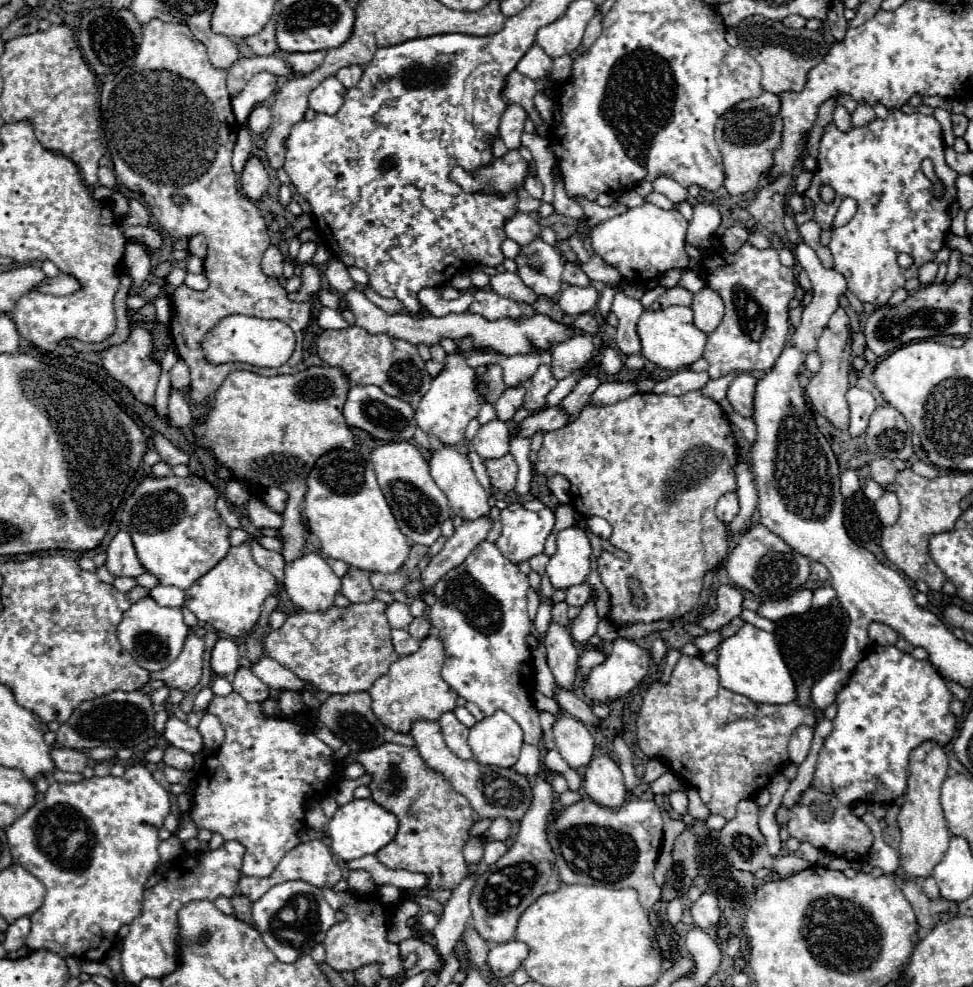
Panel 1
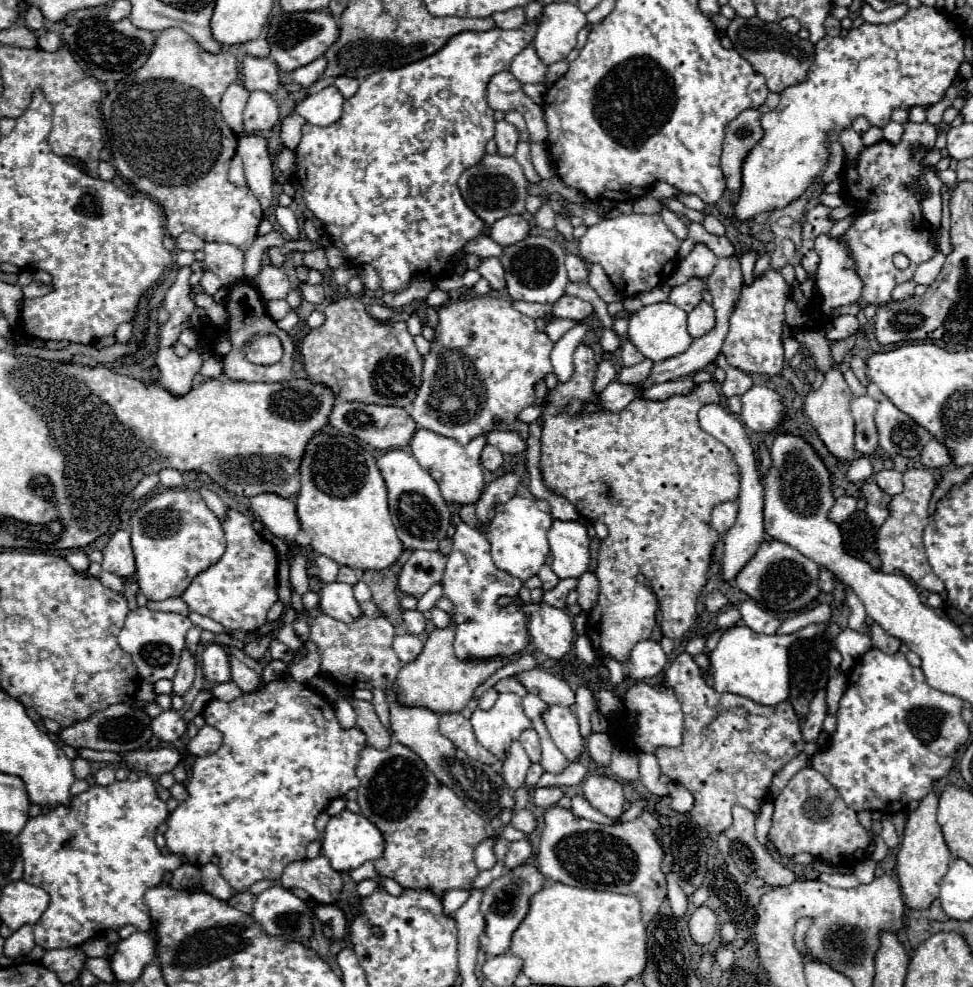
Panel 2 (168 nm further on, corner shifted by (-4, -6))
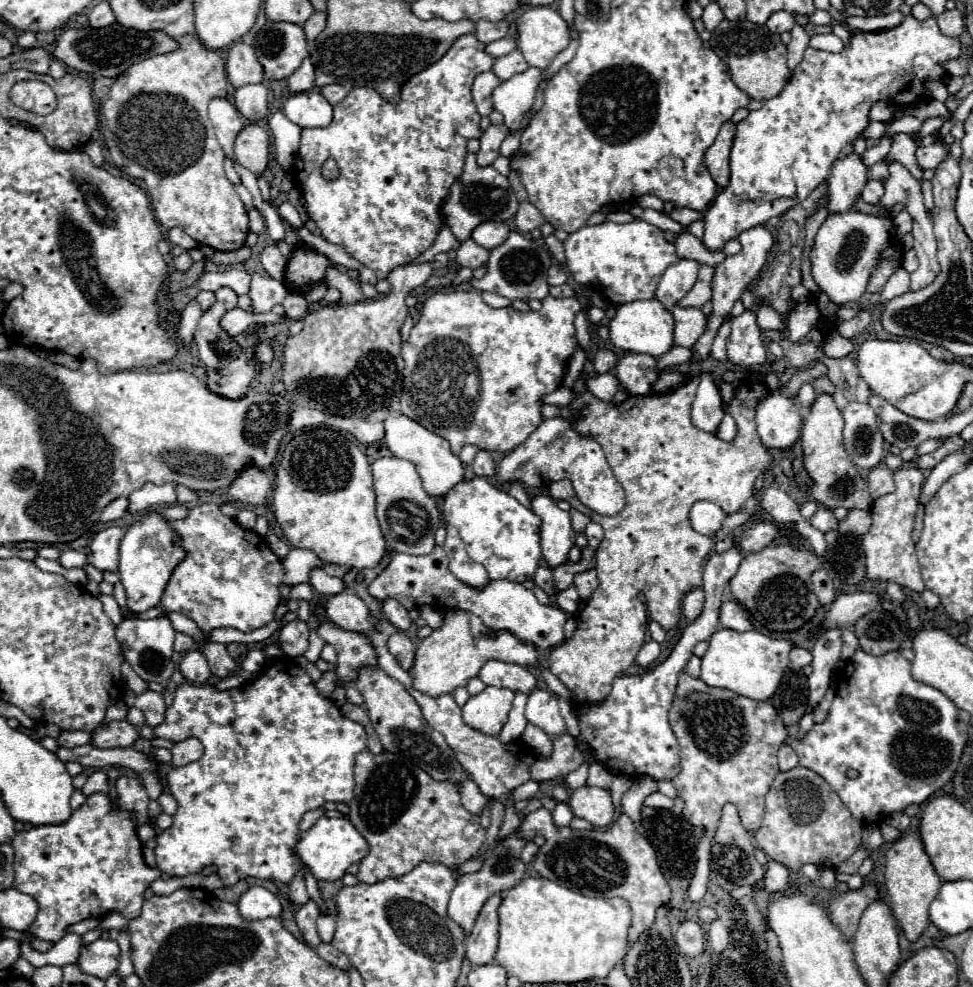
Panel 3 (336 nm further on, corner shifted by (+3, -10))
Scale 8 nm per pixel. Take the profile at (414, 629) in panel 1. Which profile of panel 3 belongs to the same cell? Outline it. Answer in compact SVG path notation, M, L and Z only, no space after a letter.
M392 598L384 600L382 612L384 612L384 616L386 616L398 630L408 630L408 628L412 626L412 620L410 620L410 616L408 616L408 610L406 610L400 602L396 602L396 600L392 600Z

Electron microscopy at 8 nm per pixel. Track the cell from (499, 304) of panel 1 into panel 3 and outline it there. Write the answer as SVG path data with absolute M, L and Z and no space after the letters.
M474 290L428 296L422 304L420 320L410 332L410 340L402 344L402 358L406 362L400 400L402 414L446 438L454 454L460 454L466 444L476 444L490 452L512 452L540 426L540 398L562 384L568 356L578 344L574 318L580 310L578 298L548 296L542 300L540 312L518 312L514 308L490 308Z

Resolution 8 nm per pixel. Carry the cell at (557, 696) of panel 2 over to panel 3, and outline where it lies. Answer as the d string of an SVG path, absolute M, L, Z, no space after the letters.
M490 660L488 664L484 664L478 678L488 686L506 688L506 690L512 690L512 692L522 692L526 696L532 690L536 690L536 686L538 686L536 678L524 666L504 664L504 662L498 662L498 660Z

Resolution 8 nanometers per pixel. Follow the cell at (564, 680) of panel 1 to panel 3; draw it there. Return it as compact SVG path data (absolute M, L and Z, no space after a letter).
M436 546L426 556L412 556L412 554L394 554L388 568L368 586L370 594L378 600L396 598L408 610L418 608L422 604L430 604L434 608L442 606L448 610L466 610L482 618L482 622L492 630L506 630L518 636L522 642L534 644L540 650L550 650L564 642L564 622L566 612L558 606L540 604L532 590L526 590L522 584L508 582L508 580L492 580L488 588L474 590L452 576L448 570L448 556L442 546Z

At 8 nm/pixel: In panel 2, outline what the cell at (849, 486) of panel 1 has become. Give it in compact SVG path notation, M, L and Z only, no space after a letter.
M841 496L841 498L835 500L833 508L827 512L827 518L829 518L831 522L835 522L835 524L841 524L841 522L845 522L845 520L855 512L855 504L857 504L855 498L851 498L851 496Z

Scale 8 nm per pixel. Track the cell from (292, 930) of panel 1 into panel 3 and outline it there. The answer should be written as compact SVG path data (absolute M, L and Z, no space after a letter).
M252 886L248 888L240 900L238 900L238 910L244 920L264 920L264 918L280 918L282 916L282 904L280 900L268 892L262 886Z

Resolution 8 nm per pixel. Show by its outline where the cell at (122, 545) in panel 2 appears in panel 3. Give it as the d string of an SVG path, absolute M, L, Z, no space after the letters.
M110 526L98 532L90 544L90 564L100 572L116 572L118 570L118 546L124 536L124 530Z

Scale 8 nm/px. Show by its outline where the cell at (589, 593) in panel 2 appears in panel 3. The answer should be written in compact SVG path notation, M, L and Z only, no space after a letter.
M588 570L588 572L576 574L576 576L574 576L574 586L576 586L576 590L578 590L578 596L580 596L582 600L588 600L590 594L598 588L596 572L594 572L594 570Z

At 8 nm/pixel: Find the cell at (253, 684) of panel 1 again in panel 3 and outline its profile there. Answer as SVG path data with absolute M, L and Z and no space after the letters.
M206 642L202 646L202 652L210 664L210 670L216 678L228 678L236 672L236 662L230 658L230 654L226 652L224 644L216 644L216 642Z

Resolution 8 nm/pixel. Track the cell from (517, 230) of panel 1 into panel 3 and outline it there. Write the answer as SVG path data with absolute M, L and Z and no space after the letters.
M484 222L474 228L472 240L476 244L480 244L482 248L492 250L492 248L500 246L504 242L504 238L508 238L508 234L510 234L510 226L506 222Z

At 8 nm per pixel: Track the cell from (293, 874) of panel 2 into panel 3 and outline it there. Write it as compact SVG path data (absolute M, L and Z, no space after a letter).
M308 900L306 904L302 904L298 908L298 912L296 912L296 924L298 924L304 940L312 948L316 948L322 942L320 936L318 936L318 932L316 932L316 920L318 920L318 916L320 916L320 910L318 910L318 906L312 900Z

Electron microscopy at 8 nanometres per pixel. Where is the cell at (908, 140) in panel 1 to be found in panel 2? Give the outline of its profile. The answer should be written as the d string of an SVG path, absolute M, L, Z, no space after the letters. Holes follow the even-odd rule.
M929 122L923 124L905 124L905 134L901 138L901 144L891 144L887 140L881 140L873 146L867 146L859 160L853 166L847 166L843 170L845 182L845 194L853 200L857 200L865 212L857 216L855 224L845 232L845 240L849 248L853 250L853 258L857 262L857 274L863 278L863 296L861 300L867 304L887 304L891 302L891 292L897 284L911 280L915 274L915 268L933 258L935 248L929 242L931 226L925 224L923 212L921 212L921 198L909 188L909 184L925 172L925 168L919 168L919 160L923 158L923 150L917 150L911 156L911 146L915 142L923 146L933 146L937 138L935 126ZM903 252L909 256L911 264L907 270L897 270L893 264L893 254Z

